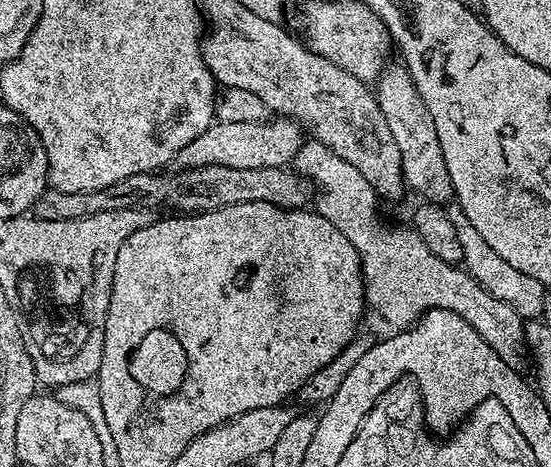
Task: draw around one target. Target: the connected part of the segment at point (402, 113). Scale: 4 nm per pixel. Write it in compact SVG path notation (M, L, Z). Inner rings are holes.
M392 61L385 66L374 84L374 92L382 116L401 153L402 173L407 190L417 191L421 195L419 198L426 203L447 205L453 202L450 171L446 169L446 159L442 157L442 145L438 145L434 117L430 117L430 109L420 96L403 62Z

